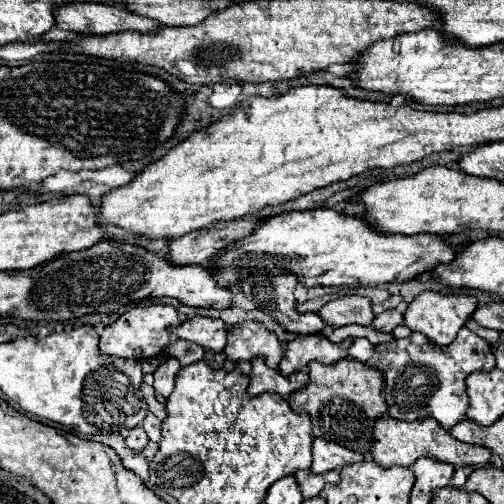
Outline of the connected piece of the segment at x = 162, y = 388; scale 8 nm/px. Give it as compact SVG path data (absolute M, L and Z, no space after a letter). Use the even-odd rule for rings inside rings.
M169 358L167 362L163 362L155 370L155 384L153 384L155 392L159 392L163 398L167 398L173 392L177 372L179 372L179 362L175 358Z

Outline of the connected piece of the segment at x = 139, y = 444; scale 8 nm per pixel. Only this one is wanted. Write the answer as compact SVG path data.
M137 426L137 428L133 428L133 430L129 430L127 432L127 438L125 438L125 442L127 442L127 446L131 448L131 450L137 450L137 452L141 452L145 446L147 446L147 434L143 432L143 428L141 426Z

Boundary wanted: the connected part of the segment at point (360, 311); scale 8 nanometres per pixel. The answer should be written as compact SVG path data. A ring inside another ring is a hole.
M345 296L345 298L333 300L319 310L319 316L327 326L333 326L333 328L347 326L347 324L371 326L375 318L371 310L371 300L363 296Z

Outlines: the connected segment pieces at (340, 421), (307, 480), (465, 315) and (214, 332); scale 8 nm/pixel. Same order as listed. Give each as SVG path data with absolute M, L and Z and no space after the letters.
M345 358L337 364L309 364L309 384L303 390L291 394L289 404L295 412L307 412L313 424L313 434L349 450L355 450L371 460L373 428L377 418L387 414L387 402L383 396L383 376L379 370L367 368L365 364Z
M305 468L305 470L295 472L295 478L299 482L299 488L301 488L303 498L315 498L315 496L319 496L319 492L323 490L325 484L335 484L337 486L341 482L339 472L335 472L335 470L317 476L317 474L313 474L311 470Z
M423 292L419 294L407 308L405 312L405 326L411 332L421 332L425 334L429 340L445 346L451 344L459 332L459 328L463 328L463 324L471 318L471 314L477 308L477 298L469 296L469 294L439 294L439 292Z
M193 316L191 320L185 320L183 324L175 326L173 334L177 334L177 338L203 346L205 350L223 352L227 340L227 326L223 320Z

